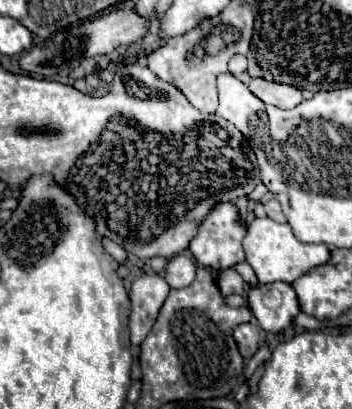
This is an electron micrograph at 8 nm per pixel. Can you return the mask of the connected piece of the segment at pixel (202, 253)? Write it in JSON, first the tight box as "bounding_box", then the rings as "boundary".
{"bounding_box":[189,201,247,271],"boundary":[[[235,201],[217,203],[207,213],[207,217],[199,223],[197,235],[189,243],[189,251],[199,265],[209,267],[213,271],[223,271],[223,269],[229,269],[229,267],[245,261],[245,251],[243,251],[243,245],[241,245],[245,233],[247,233],[247,225],[241,221]]]}

